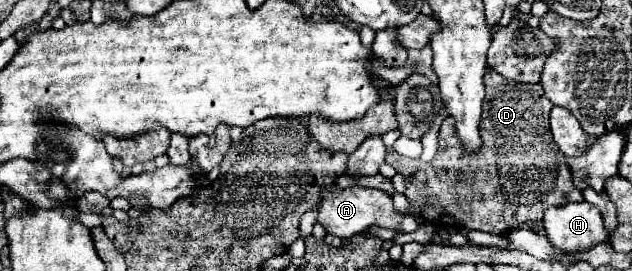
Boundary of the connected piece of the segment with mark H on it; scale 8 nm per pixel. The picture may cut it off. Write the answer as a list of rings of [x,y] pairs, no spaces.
[[[571,202],[545,210],[543,226],[551,244],[561,252],[589,250],[607,240],[599,210],[587,202]]]

